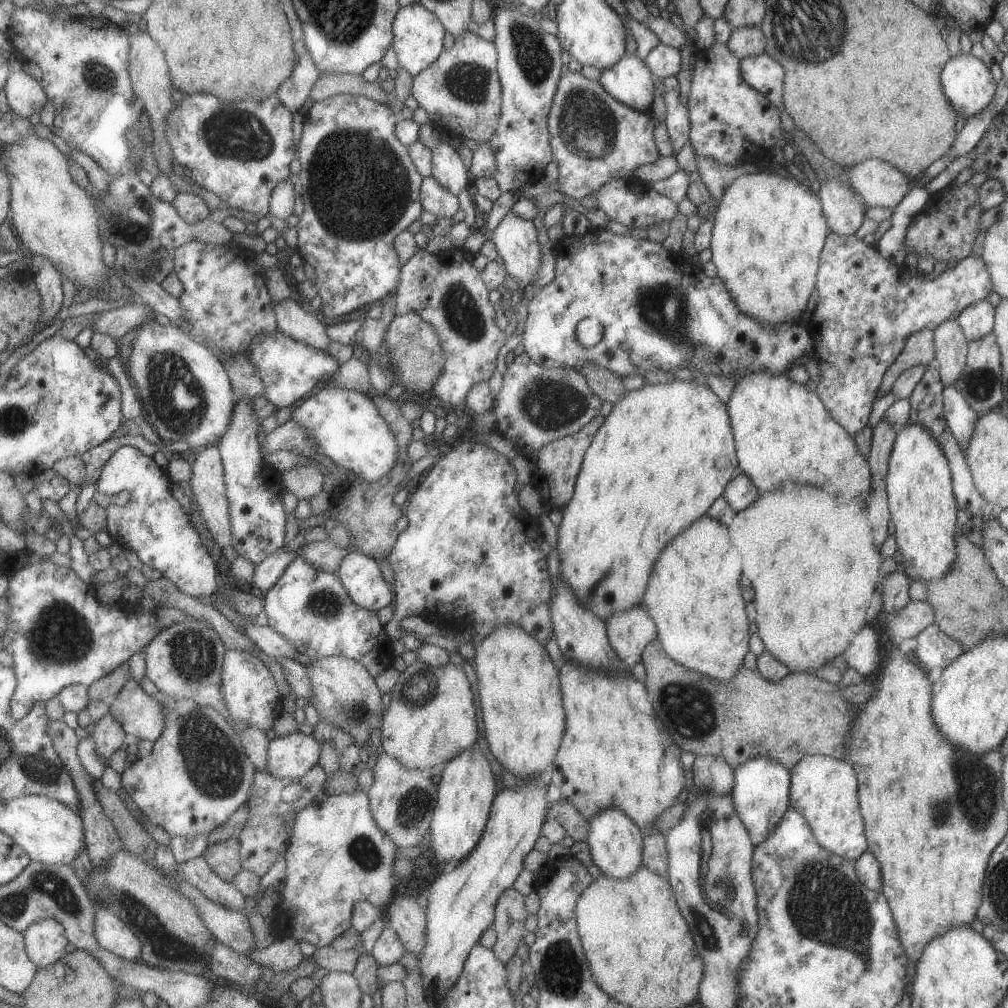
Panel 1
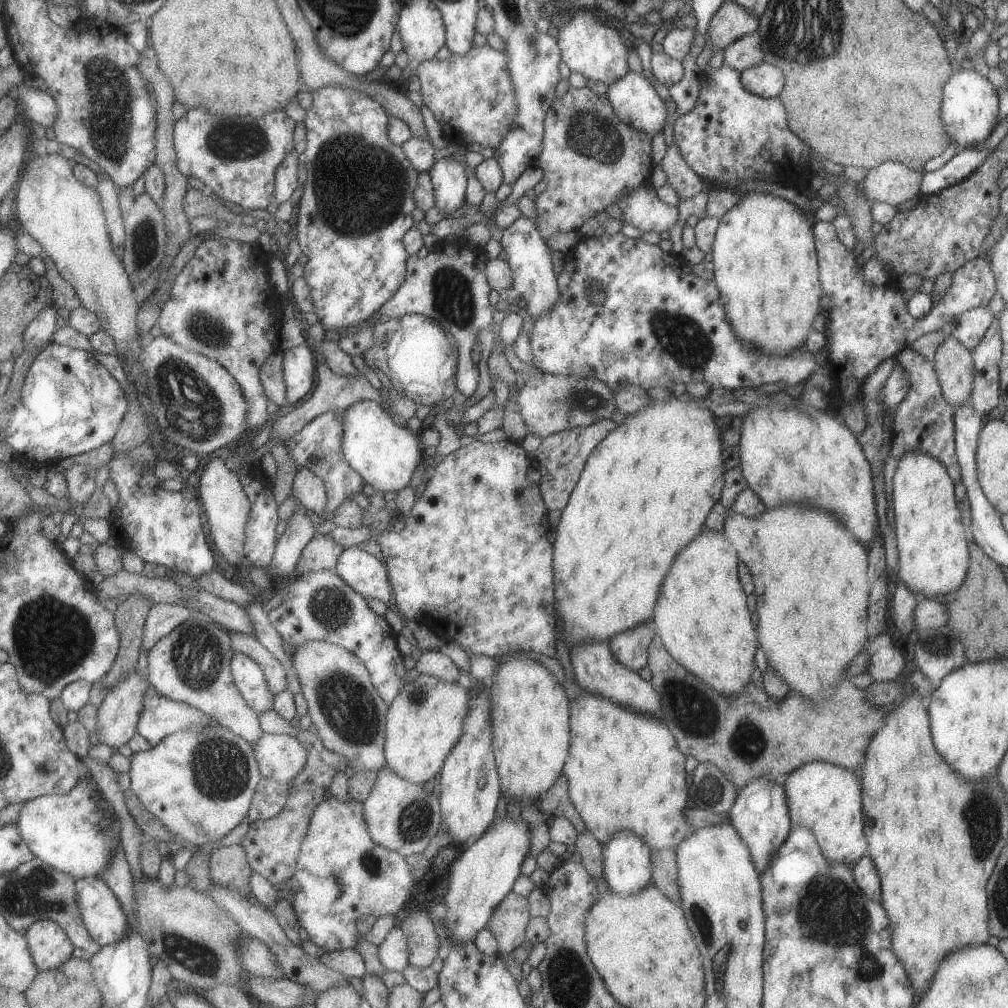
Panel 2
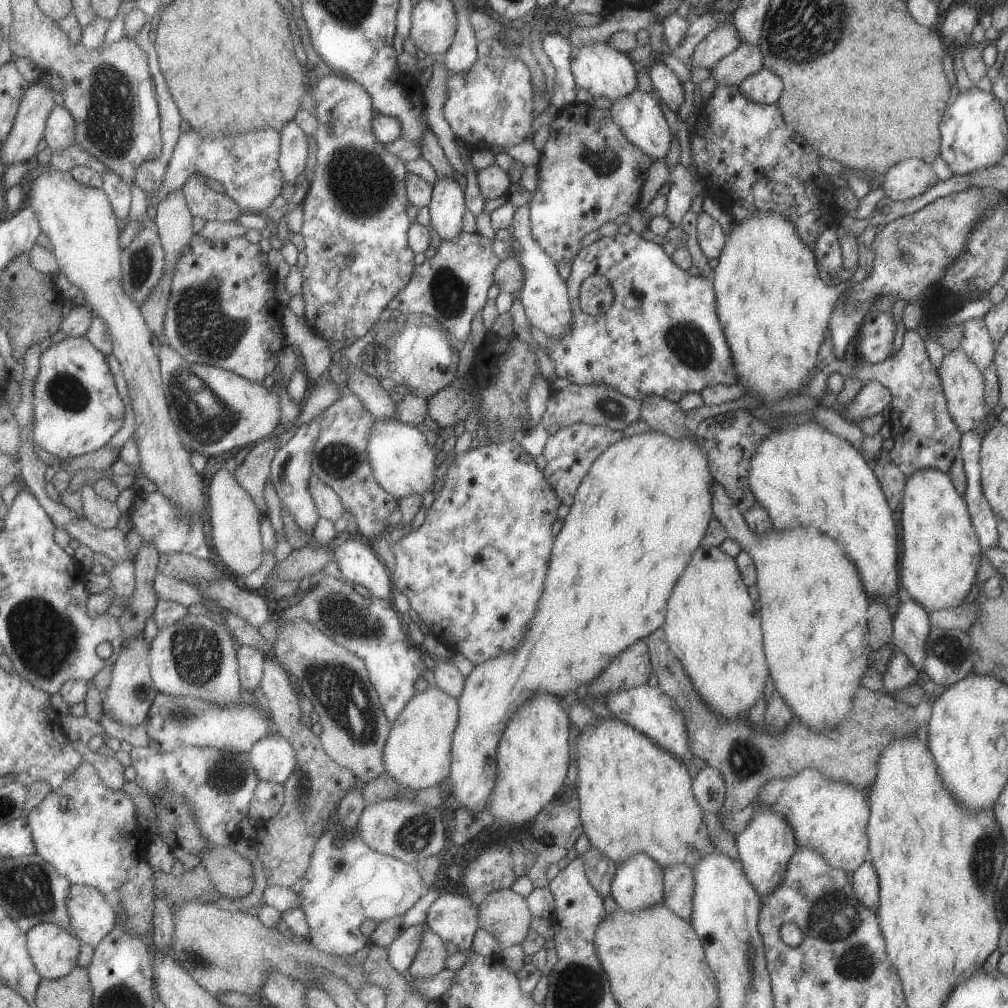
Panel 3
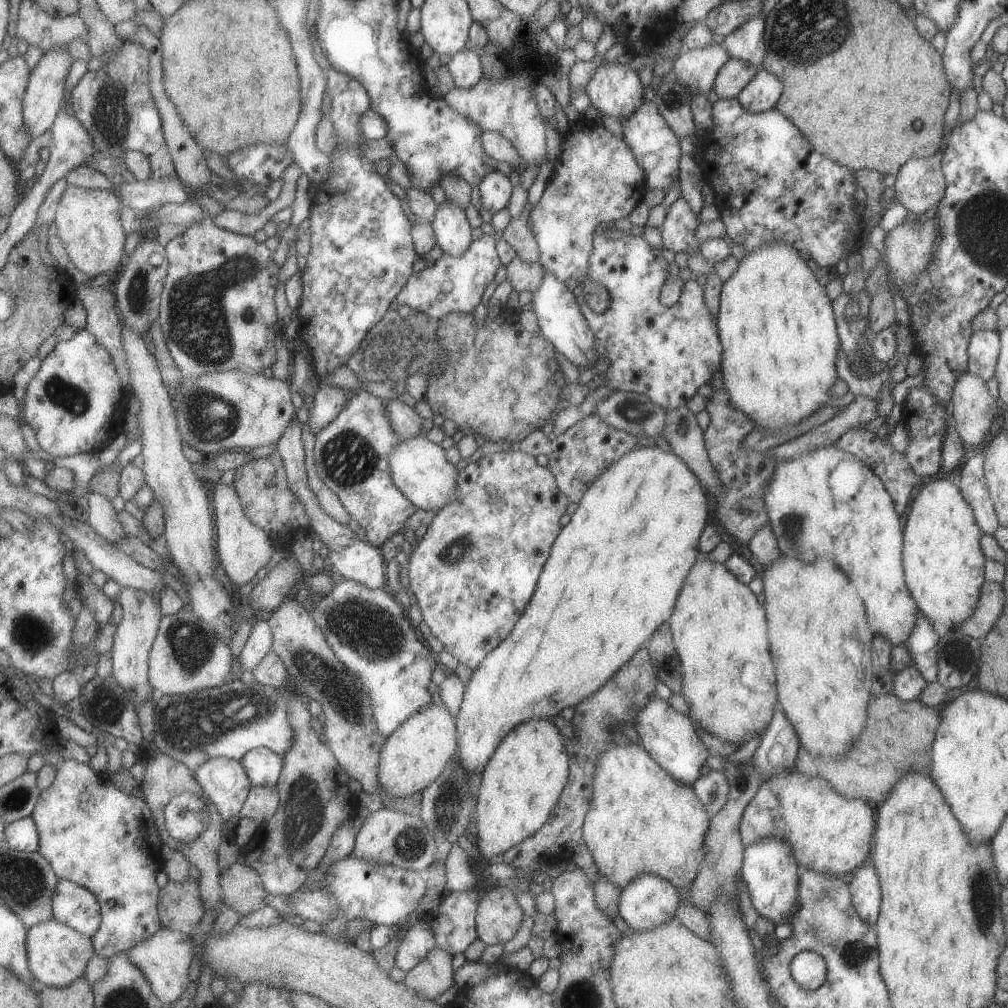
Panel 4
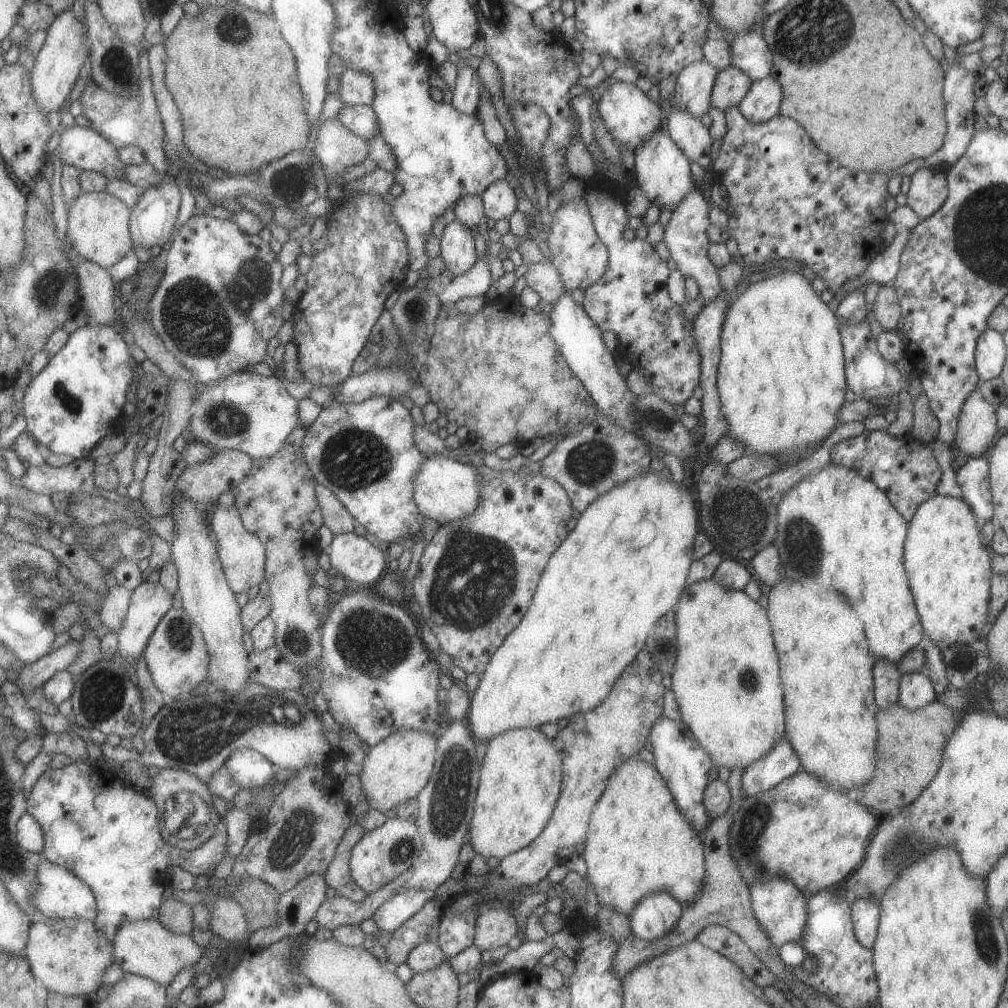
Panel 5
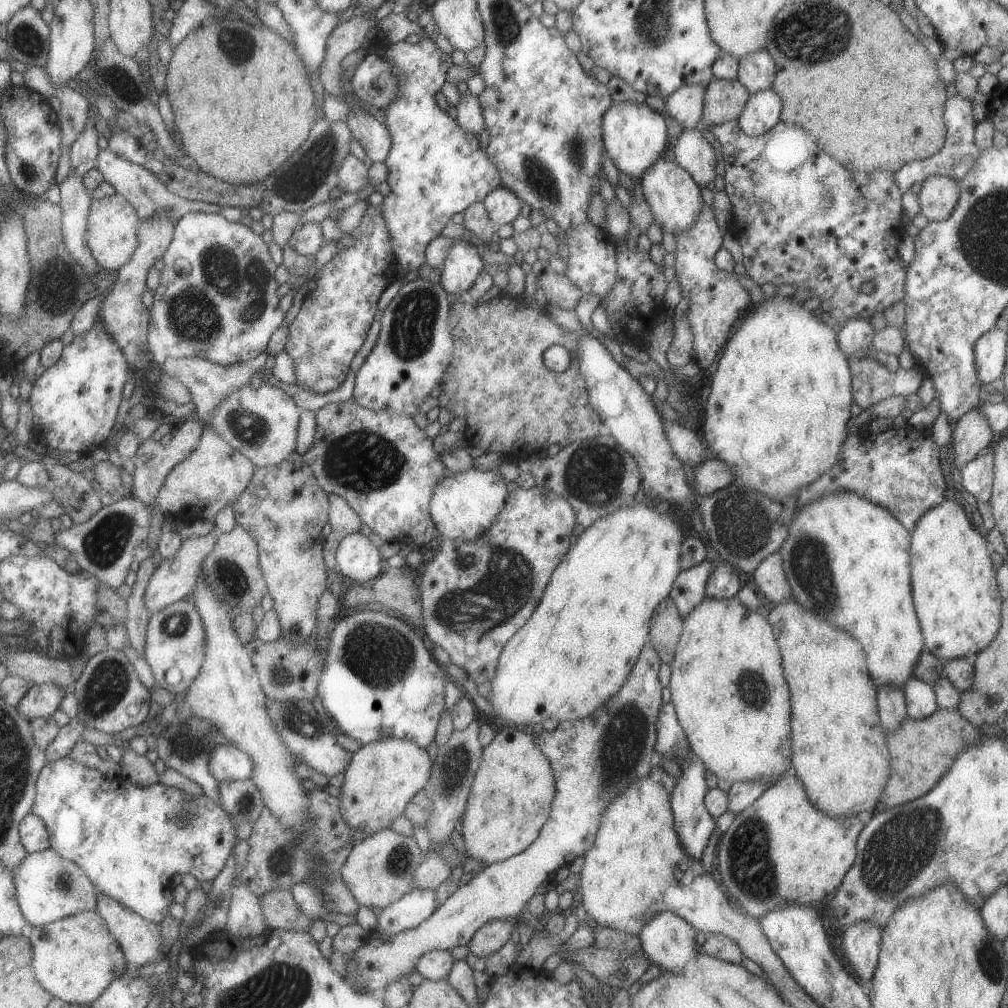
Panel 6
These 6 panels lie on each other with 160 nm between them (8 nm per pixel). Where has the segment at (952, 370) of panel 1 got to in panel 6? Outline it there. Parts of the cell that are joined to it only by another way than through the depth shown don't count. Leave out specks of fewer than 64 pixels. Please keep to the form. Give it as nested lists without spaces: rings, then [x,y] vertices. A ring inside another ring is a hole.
[[[975,409],[966,412],[958,421],[951,424],[951,444],[953,444],[953,464],[960,469],[982,451],[988,449],[993,432],[986,418]]]

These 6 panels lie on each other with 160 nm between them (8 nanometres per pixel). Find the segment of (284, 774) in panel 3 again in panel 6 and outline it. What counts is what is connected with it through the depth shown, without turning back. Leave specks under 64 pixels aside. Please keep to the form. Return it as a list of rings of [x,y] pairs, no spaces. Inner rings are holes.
[[[215,745],[209,753],[210,777],[217,782],[249,779],[252,773],[251,759],[233,745]]]

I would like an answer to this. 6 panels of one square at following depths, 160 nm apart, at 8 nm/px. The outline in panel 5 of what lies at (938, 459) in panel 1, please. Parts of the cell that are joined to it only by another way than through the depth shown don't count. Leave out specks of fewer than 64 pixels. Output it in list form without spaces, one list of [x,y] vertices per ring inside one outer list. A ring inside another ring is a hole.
[[[935,494],[917,507],[908,522],[902,558],[903,566],[923,632],[935,646],[938,646],[939,650],[959,643],[976,646],[979,636],[987,634],[990,576],[992,575],[989,567],[990,558],[991,556],[979,541],[975,515],[960,498]]]

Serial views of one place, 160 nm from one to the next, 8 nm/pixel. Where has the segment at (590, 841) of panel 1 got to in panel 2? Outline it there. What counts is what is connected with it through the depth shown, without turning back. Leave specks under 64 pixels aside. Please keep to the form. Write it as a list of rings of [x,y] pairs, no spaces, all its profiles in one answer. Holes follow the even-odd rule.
[[[618,831],[602,846],[603,879],[615,894],[634,895],[652,884],[650,848],[628,831]]]

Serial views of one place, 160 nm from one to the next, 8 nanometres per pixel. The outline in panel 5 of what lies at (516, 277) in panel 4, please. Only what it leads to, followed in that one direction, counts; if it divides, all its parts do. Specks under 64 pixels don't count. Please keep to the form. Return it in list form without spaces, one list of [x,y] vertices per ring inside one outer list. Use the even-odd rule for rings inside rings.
[[[547,259],[530,264],[524,274],[526,285],[537,292],[540,301],[553,304],[565,290],[557,269]]]

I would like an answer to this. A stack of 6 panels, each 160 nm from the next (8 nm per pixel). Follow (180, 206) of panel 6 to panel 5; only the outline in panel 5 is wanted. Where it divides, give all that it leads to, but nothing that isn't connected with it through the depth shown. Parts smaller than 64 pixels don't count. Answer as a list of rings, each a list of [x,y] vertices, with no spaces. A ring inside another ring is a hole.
[[[72,125],[60,135],[55,152],[64,162],[64,165],[73,165],[79,170],[92,170],[100,172],[108,180],[124,180],[124,164],[119,160],[116,148],[107,142],[98,132],[89,126]]]

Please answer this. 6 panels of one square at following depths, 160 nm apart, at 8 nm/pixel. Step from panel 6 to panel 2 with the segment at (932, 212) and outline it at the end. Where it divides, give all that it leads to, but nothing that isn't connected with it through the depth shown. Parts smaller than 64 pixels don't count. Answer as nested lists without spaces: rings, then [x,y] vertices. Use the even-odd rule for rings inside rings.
[[[885,161],[872,169],[859,184],[867,200],[879,201],[897,208],[920,194],[923,171],[908,169],[897,161]]]

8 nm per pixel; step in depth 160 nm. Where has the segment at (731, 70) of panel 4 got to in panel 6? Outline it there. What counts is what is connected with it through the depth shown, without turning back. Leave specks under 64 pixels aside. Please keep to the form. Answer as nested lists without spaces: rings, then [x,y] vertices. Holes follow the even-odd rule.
[[[711,79],[705,86],[702,118],[707,125],[720,125],[741,114],[749,94],[737,80]]]

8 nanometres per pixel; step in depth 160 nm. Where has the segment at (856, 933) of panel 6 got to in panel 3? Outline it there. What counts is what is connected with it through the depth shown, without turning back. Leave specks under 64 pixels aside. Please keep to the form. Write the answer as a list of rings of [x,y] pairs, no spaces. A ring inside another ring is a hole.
[[[869,860],[853,870],[853,874],[851,874],[851,887],[857,902],[865,906],[865,908],[873,910],[873,912],[877,911],[879,904],[879,882]]]

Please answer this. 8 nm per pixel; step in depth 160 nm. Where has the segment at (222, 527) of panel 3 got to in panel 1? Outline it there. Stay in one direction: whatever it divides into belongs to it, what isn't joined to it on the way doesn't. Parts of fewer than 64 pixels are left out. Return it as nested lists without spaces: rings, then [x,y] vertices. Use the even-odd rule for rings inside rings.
[[[215,444],[198,450],[191,467],[192,475],[189,480],[190,488],[195,501],[201,510],[201,516],[205,520],[207,530],[219,548],[229,546],[232,541],[232,532],[228,515],[228,500],[226,497],[226,486],[224,483],[224,468],[220,459],[220,452]]]

